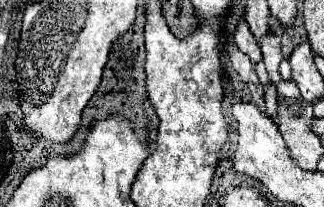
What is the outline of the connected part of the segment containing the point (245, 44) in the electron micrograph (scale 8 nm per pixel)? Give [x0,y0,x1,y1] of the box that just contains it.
[234,20,262,64]

